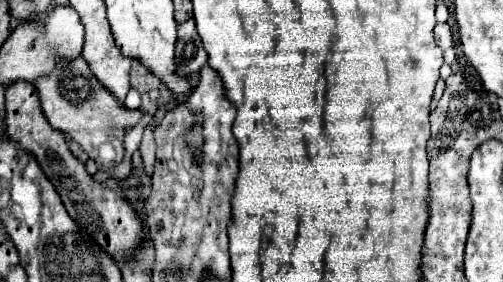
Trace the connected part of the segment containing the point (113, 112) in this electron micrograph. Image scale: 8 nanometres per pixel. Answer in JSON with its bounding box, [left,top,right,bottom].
[35,58,145,164]

